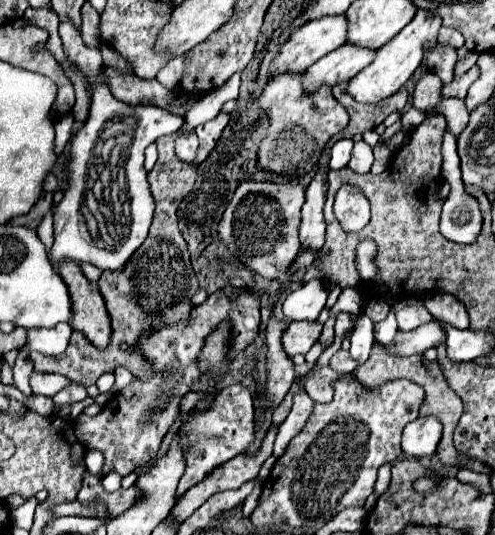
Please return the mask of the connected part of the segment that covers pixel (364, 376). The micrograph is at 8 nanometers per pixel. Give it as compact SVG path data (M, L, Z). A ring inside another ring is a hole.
M379 342L373 344L373 350L371 350L371 356L369 356L369 364L363 364L359 370L355 370L355 378L367 386L367 388L381 388L385 382L391 382L395 378L407 378L415 384L419 384L423 390L425 390L425 400L421 404L421 410L419 414L421 416L427 416L427 414L433 414L437 416L441 422L443 422L443 438L439 442L439 448L437 448L437 456L441 458L443 464L451 464L455 466L455 458L457 458L457 450L453 446L453 430L459 422L459 418L463 416L463 404L461 404L461 398L449 388L449 384L445 382L441 370L439 370L439 364L437 361L430 361L425 356L411 356L411 358L401 358L401 356L393 356L389 354L387 350L383 350L383 346Z

